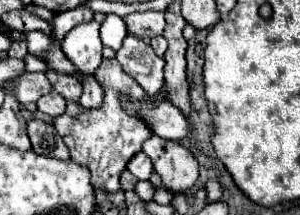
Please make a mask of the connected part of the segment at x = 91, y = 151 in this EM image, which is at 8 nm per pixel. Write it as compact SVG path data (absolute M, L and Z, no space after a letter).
M104 59L102 65L96 71L98 83L104 87L104 103L98 107L98 111L84 111L78 103L68 103L66 113L54 119L54 127L58 135L64 139L64 143L70 149L70 157L76 163L82 163L84 167L90 167L92 173L92 185L104 191L118 191L120 189L120 173L126 169L126 163L132 155L142 151L142 143L150 137L150 131L138 123L138 119L130 119L118 107L118 91L126 91L126 95L146 95L130 75L126 75L116 59Z

